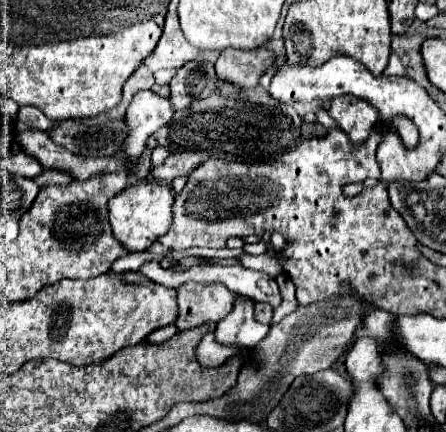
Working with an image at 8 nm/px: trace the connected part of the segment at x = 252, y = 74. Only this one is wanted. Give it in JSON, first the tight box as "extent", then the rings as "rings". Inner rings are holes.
{"extent":[215,47,271,87],"rings":[[[229,47],[221,51],[215,69],[219,79],[227,79],[227,83],[235,83],[239,87],[257,87],[259,75],[263,75],[263,67],[271,67],[271,51],[267,47],[257,47],[251,51],[239,51]]]}

